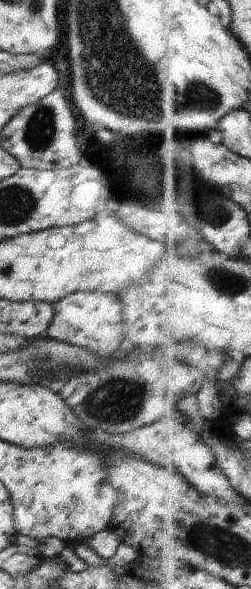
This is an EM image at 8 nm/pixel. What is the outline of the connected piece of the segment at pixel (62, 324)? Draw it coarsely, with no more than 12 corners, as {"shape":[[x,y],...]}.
{"shape":[[75,292],[45,337],[110,358],[124,343],[120,295]]}

